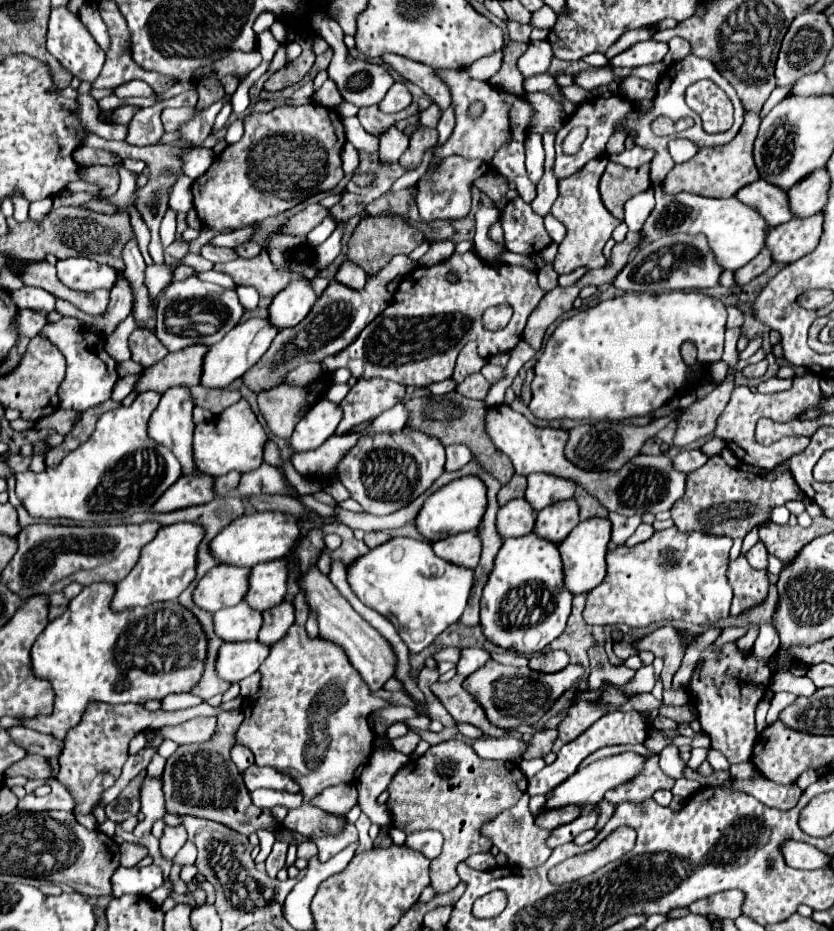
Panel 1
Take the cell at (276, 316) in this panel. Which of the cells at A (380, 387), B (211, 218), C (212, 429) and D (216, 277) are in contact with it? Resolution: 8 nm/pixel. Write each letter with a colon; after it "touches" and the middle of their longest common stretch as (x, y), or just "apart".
A: apart
B: apart
C: apart
D: apart

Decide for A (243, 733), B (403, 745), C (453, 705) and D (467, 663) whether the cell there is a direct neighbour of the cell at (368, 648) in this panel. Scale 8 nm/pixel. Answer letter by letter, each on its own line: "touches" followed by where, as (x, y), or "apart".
A: touches (349, 660)
B: apart
C: apart
D: apart

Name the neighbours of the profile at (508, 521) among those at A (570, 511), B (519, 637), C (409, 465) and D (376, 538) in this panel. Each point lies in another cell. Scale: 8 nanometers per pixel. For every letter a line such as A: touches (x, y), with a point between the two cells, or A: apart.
A: touches (535, 521)
B: touches (518, 536)
C: apart
D: apart

